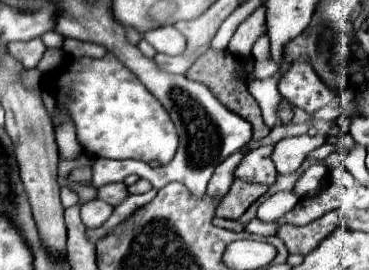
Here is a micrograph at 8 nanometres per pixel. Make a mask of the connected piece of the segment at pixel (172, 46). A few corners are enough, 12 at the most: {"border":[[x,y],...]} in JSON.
{"border":[[174,27],[148,31],[144,39],[160,53],[180,55],[186,39]]}

